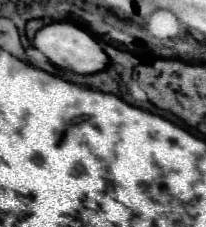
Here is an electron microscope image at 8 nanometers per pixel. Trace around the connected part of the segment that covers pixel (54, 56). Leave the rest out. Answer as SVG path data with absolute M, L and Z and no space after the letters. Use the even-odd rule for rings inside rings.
M62 21L62 23L50 23L50 25L42 27L34 37L34 47L40 49L54 65L58 65L62 69L70 69L70 71L80 73L80 75L104 71L110 63L108 55L102 51L102 47L96 43L96 39L74 23Z

